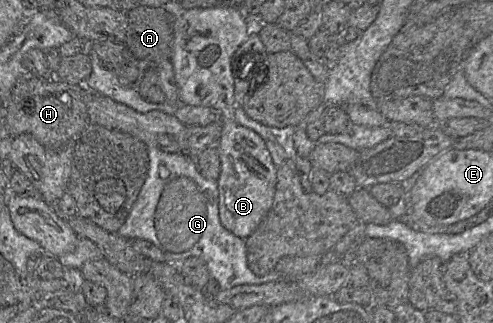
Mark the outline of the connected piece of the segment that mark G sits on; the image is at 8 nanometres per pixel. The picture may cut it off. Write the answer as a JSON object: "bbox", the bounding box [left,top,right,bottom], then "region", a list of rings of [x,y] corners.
{"bbox":[117,145,283,291],"region":[[[146,145],[149,156],[149,170],[143,187],[126,221],[117,234],[126,239],[144,239],[158,247],[166,262],[180,264],[189,257],[201,258],[215,279],[221,291],[239,285],[261,285],[283,279],[273,270],[266,275],[257,276],[248,267],[245,239],[239,238],[225,229],[220,223],[218,213],[218,188],[216,181],[204,178],[196,160],[186,153],[168,153],[154,146]]]}

